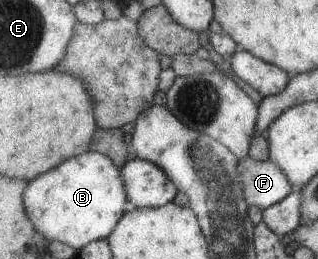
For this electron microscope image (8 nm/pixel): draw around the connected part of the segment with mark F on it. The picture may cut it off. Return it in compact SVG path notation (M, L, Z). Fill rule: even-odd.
M250 156L238 161L237 171L241 177L243 194L248 207L261 207L265 210L276 205L292 193L293 187L285 173L267 161L253 161Z

